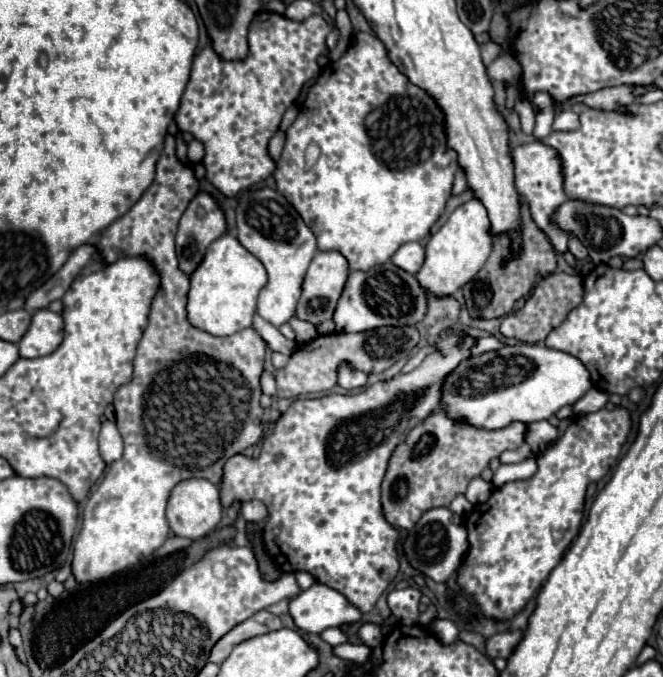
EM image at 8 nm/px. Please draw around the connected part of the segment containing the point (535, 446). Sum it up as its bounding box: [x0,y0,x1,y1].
[525,420,557,454]

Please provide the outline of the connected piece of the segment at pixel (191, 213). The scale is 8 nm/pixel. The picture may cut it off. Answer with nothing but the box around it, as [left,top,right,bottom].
[175,192,225,276]

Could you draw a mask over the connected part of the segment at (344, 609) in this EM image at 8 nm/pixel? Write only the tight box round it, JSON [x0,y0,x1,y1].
[289,582,361,634]

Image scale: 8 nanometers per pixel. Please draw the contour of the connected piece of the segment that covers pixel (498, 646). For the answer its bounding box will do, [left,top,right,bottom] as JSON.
[487,630,525,658]

